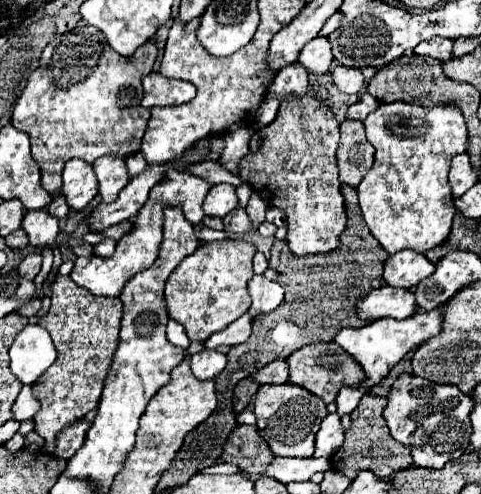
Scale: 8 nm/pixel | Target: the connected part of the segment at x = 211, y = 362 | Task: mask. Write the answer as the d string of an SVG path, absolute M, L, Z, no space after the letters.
M202 350L200 354L194 354L190 358L190 366L192 372L198 380L212 380L216 378L224 366L226 366L226 354L218 352L218 350Z

